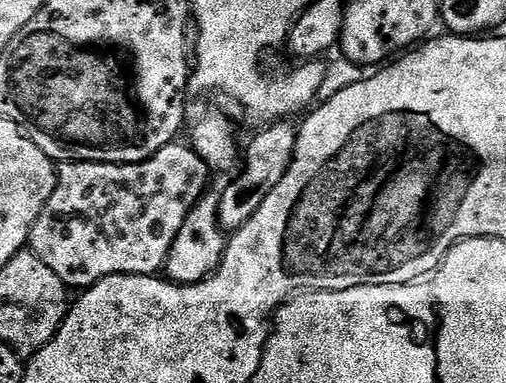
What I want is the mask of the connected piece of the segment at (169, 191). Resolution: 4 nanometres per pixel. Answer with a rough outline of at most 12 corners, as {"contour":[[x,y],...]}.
{"contour":[[191,145],[62,162],[28,237],[69,288],[163,267],[209,189]]}

